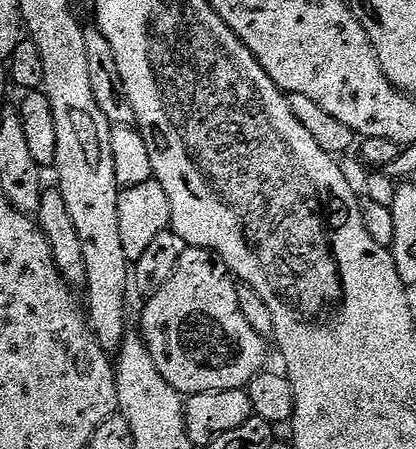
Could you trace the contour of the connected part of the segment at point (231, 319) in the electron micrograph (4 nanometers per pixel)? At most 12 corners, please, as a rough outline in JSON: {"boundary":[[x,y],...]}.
{"boundary":[[185,249],[139,333],[179,394],[243,390],[269,343]]}

